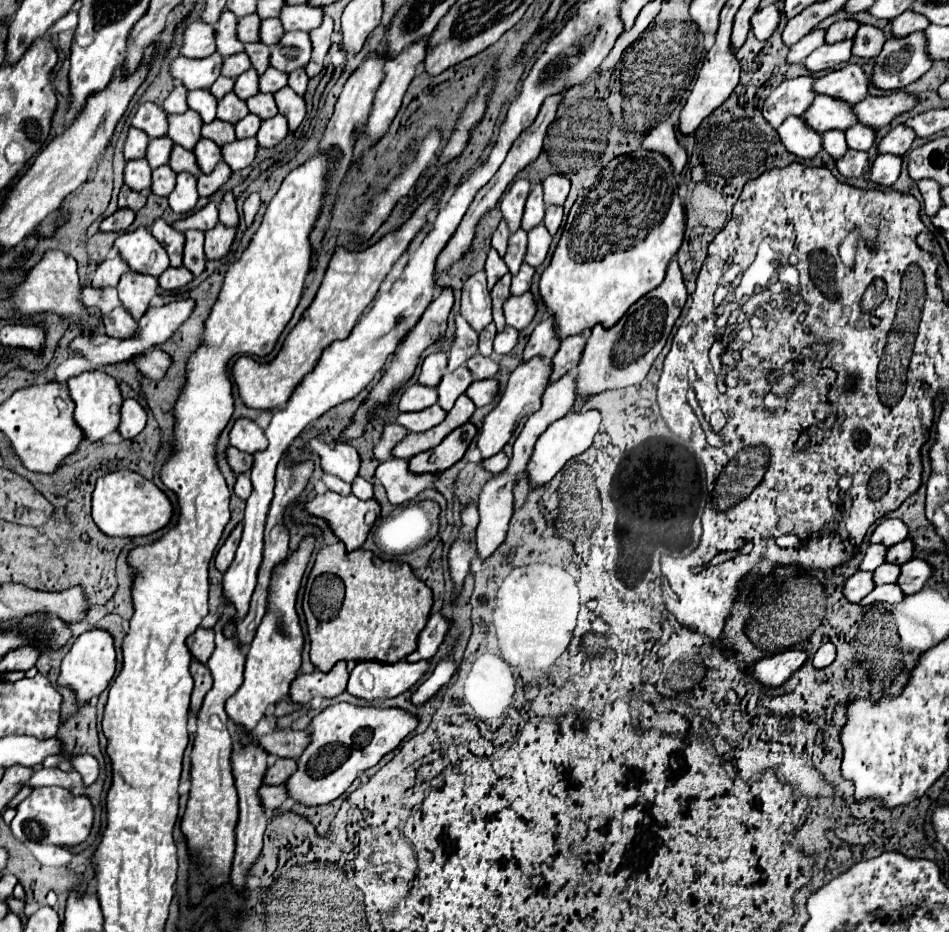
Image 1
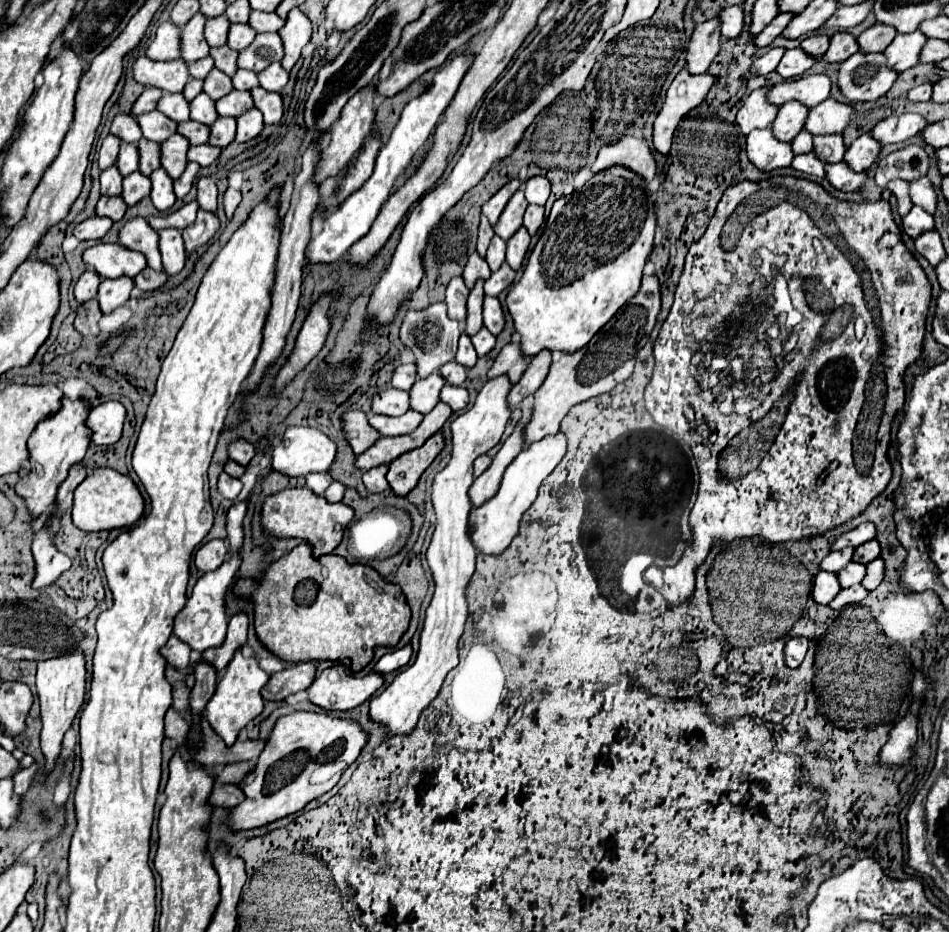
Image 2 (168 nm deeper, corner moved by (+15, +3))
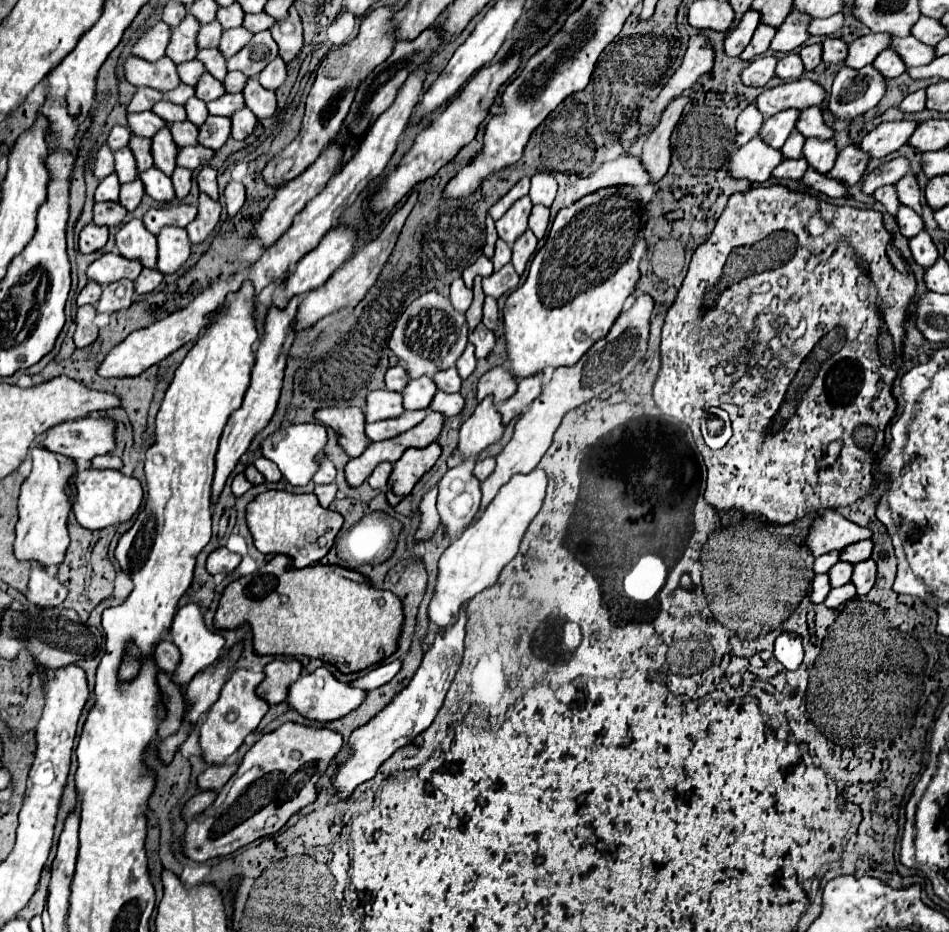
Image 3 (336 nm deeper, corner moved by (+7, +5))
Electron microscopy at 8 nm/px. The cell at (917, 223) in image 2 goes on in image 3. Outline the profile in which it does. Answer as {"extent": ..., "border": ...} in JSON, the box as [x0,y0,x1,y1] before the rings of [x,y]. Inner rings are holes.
{"extent":[897,207,925,239],"border":[[[901,207],[901,211],[897,211],[897,223],[899,223],[901,235],[905,235],[909,239],[925,229],[921,215],[917,215],[911,207]]]}

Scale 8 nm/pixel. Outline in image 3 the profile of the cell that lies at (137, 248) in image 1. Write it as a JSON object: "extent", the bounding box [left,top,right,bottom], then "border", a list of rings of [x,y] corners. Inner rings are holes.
{"extent":[87,253,143,285],"border":[[[103,253],[97,261],[93,261],[87,269],[87,277],[107,285],[113,283],[117,279],[131,279],[135,281],[141,273],[143,265],[139,261],[133,259],[123,259],[123,255],[119,253]]]}

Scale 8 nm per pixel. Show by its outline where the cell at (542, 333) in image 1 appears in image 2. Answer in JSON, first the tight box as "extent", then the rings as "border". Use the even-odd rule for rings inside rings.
{"extent":[487,343,527,385],"border":[[[509,343],[509,345],[505,345],[501,349],[501,353],[497,355],[493,367],[487,371],[487,379],[495,379],[499,375],[507,375],[511,385],[515,385],[521,379],[525,369],[527,369],[527,361],[521,355],[519,345],[517,343]]]}

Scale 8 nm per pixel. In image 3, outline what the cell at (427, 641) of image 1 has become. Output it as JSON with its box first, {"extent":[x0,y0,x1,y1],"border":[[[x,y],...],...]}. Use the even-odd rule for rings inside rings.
{"extent":[353,661,401,691],"border":[[[393,661],[393,663],[383,663],[371,671],[367,671],[363,677],[359,677],[357,681],[353,681],[355,687],[361,687],[365,691],[371,691],[371,689],[377,689],[381,685],[385,685],[387,681],[391,681],[401,669],[401,661]]]}

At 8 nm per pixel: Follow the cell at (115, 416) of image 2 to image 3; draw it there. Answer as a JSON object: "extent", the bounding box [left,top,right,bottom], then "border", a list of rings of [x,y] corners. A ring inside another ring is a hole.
{"extent":[41,417,117,469],"border":[[[83,417],[51,427],[41,445],[75,459],[79,469],[87,469],[95,455],[115,449],[115,429],[117,421],[113,417]]]}

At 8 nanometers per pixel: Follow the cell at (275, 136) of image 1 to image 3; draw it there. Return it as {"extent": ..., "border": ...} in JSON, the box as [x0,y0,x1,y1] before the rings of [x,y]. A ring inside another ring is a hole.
{"extent":[231,107,259,141],"border":[[[247,107],[237,111],[237,115],[233,115],[231,121],[233,121],[233,139],[237,141],[247,139],[257,129],[257,123],[259,123],[259,119]]]}

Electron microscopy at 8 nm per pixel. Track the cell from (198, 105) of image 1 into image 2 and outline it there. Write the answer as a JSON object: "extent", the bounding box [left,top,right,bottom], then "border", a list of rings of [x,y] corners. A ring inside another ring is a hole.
{"extent":[157,93,189,121],"border":[[[163,93],[157,101],[157,111],[167,115],[173,121],[189,121],[189,101],[181,93]]]}

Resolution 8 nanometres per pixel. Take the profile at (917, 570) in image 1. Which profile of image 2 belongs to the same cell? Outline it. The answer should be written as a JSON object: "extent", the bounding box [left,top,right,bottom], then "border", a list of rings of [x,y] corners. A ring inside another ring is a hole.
{"extent":[861,559,885,591],"border":[[[881,559],[871,561],[871,563],[867,565],[867,573],[865,573],[865,577],[863,577],[861,585],[863,585],[867,591],[873,591],[873,589],[883,581],[883,577],[885,577],[883,561],[881,561]]]}

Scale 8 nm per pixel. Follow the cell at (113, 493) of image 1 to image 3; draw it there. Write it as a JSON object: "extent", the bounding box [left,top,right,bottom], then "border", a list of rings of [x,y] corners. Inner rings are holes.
{"extent":[73,469,143,529],"border":[[[85,469],[77,471],[73,477],[77,487],[77,499],[73,503],[73,513],[81,527],[85,529],[105,529],[109,525],[119,525],[129,521],[143,503],[143,487],[139,479],[123,475],[119,469]]]}

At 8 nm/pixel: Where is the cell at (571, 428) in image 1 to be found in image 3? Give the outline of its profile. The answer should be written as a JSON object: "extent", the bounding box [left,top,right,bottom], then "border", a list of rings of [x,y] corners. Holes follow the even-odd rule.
{"extent":[423,467,547,649],"border":[[[535,467],[529,473],[513,475],[497,493],[497,497],[487,505],[481,517],[465,529],[465,533],[453,541],[439,559],[439,577],[435,587],[435,597],[429,603],[429,635],[423,641],[427,649],[439,629],[449,625],[463,603],[473,599],[479,591],[493,585],[501,569],[517,555],[519,543],[529,527],[529,523],[539,513],[547,489],[547,473]]]}

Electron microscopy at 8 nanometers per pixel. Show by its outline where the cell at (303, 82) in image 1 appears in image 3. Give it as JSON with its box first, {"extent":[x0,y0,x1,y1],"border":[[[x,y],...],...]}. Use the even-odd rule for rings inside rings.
{"extent":[257,57,287,91],"border":[[[281,57],[273,59],[273,61],[257,75],[257,79],[259,79],[259,83],[261,83],[265,89],[271,89],[271,91],[279,89],[279,87],[285,83],[285,79],[287,79],[285,61],[283,61]]]}

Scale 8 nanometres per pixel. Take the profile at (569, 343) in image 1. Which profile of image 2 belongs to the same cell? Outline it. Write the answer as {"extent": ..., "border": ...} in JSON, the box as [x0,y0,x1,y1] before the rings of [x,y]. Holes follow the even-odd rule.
{"extent":[507,351,551,409],"border":[[[541,351],[537,357],[531,359],[531,363],[525,369],[521,381],[507,395],[507,403],[509,403],[511,409],[515,409],[525,397],[533,395],[539,389],[541,381],[545,379],[545,373],[549,371],[549,361],[551,361],[551,353],[549,351]]]}

